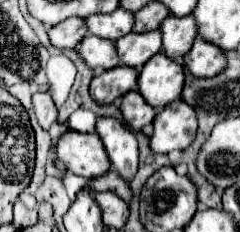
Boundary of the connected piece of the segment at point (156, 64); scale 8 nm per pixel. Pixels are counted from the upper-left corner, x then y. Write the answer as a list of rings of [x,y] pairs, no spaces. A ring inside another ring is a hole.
[[[164,53],[154,55],[138,75],[138,93],[146,103],[162,111],[168,103],[180,97],[184,85],[184,67],[168,59]]]

